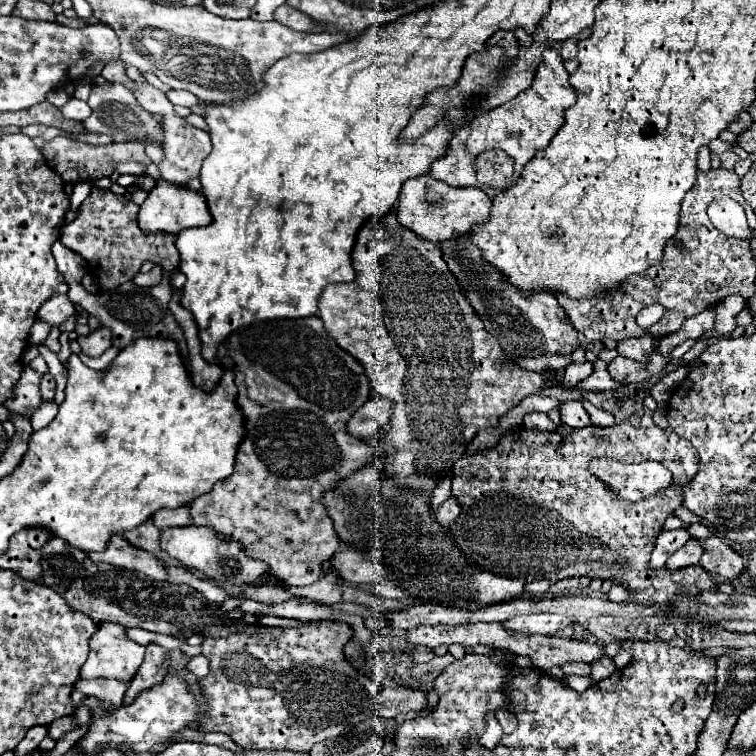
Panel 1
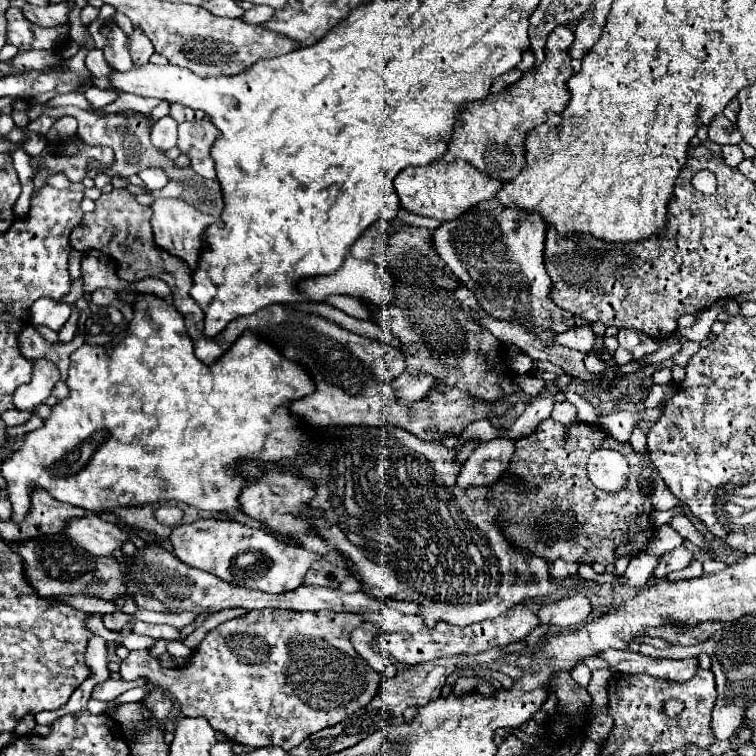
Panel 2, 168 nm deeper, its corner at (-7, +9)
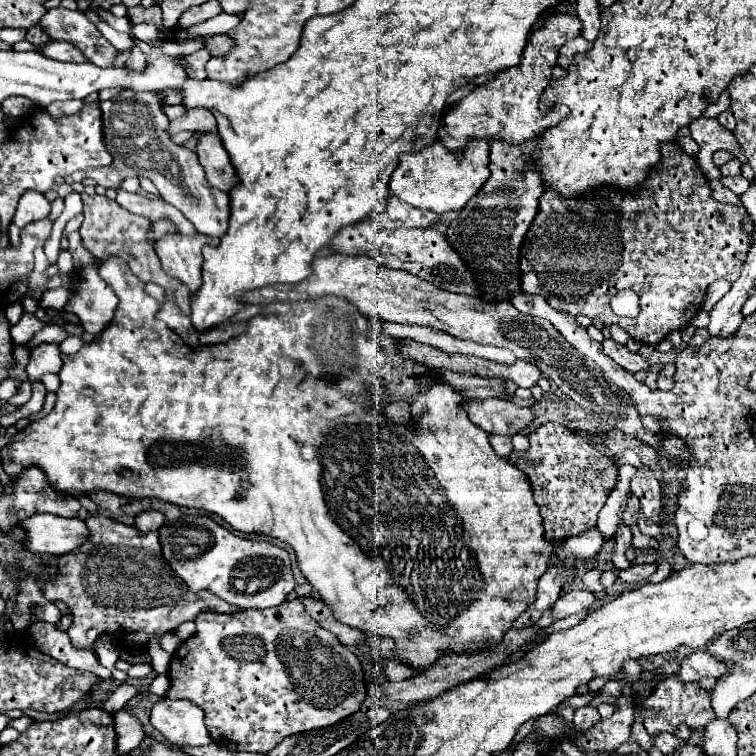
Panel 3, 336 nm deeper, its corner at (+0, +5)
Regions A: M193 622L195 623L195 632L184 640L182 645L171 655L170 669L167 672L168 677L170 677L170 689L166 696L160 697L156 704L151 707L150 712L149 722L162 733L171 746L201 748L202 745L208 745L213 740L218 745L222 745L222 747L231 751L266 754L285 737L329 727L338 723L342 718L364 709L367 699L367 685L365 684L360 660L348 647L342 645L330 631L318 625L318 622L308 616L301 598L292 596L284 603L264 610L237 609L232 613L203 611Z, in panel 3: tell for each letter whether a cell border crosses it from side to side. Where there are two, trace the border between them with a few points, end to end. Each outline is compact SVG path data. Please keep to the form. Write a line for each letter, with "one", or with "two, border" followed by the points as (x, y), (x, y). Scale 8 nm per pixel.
A: two, border (166, 696), (189, 699), (196, 704), (204, 714), (205, 728), (212, 739)

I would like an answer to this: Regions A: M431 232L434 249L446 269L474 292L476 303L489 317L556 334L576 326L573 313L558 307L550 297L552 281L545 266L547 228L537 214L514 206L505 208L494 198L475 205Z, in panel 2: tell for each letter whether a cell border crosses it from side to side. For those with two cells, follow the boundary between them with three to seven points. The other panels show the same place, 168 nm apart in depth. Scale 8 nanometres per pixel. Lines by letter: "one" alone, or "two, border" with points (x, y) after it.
A: one

